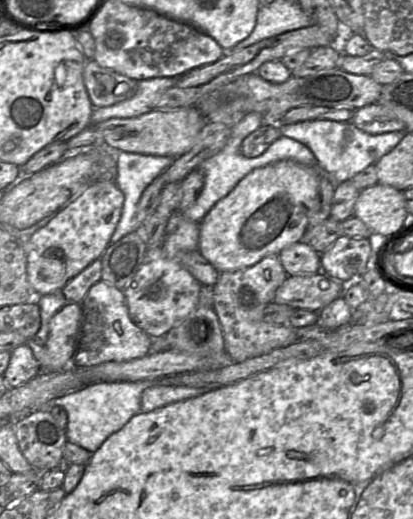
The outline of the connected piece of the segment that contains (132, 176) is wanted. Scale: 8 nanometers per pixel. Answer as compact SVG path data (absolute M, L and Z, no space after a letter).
M119 151L116 184L124 194L124 204L110 244L136 230L136 212L144 190L165 171L176 157Z

